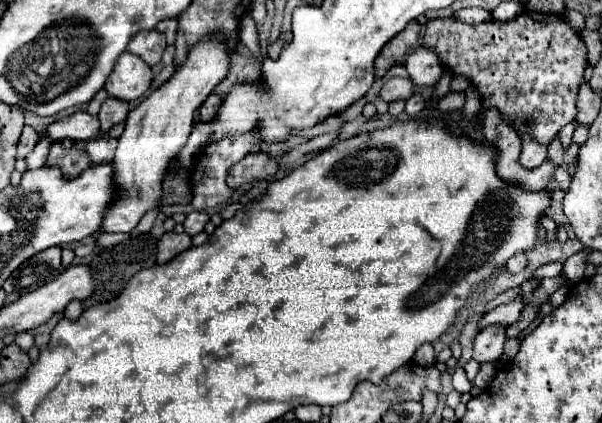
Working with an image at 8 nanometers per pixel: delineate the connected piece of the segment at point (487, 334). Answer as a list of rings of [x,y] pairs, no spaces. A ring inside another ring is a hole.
[[[489,325],[479,331],[475,337],[475,347],[473,347],[473,359],[479,363],[493,363],[499,359],[503,353],[503,343],[505,343],[505,327],[499,325]]]

